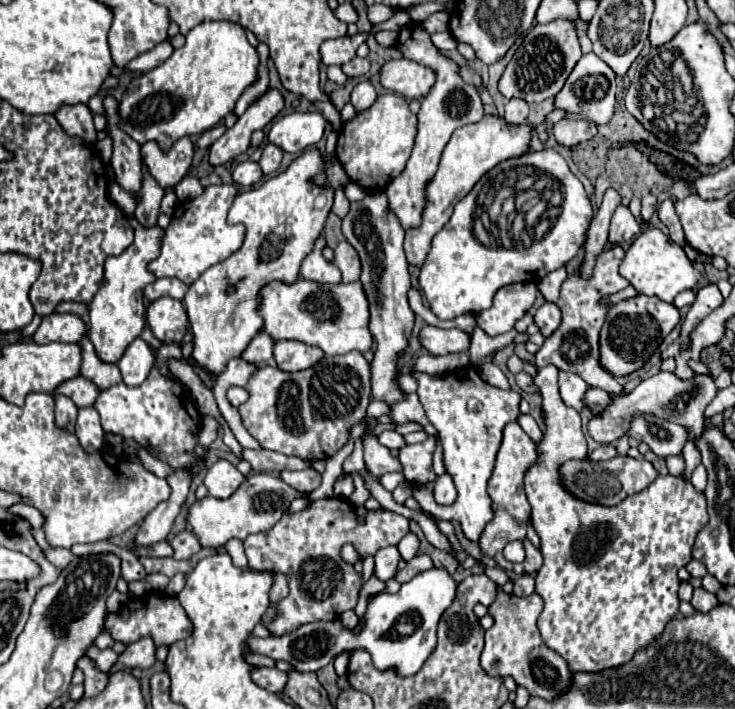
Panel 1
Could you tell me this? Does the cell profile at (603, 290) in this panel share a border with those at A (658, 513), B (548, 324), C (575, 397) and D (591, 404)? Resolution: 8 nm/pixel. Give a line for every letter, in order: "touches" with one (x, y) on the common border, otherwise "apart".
A: touches (550, 364)
B: touches (560, 320)
C: touches (578, 375)
D: touches (600, 388)

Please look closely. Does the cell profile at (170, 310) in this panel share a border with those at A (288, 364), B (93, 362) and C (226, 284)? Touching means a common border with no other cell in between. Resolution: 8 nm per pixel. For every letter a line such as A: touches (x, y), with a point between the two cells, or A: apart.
A: apart
B: apart
C: touches (186, 313)

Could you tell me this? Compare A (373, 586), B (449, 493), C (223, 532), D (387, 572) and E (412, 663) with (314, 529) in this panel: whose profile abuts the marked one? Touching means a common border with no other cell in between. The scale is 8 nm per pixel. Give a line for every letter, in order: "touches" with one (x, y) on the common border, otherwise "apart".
A: touches (358, 594)
B: apart
C: touches (269, 529)
D: touches (384, 547)
E: touches (302, 625)

